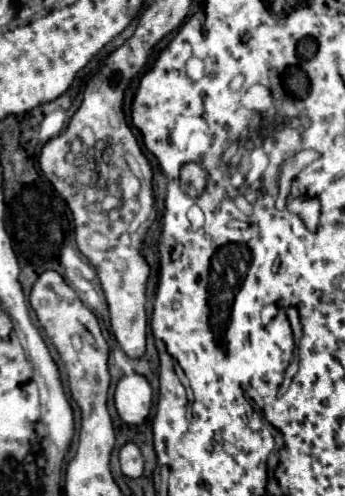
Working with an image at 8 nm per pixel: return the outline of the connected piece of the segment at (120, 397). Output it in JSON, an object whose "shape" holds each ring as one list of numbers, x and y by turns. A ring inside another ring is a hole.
{"shape":[[142,374,122,376,114,392,114,402,120,418,126,424,142,424,150,414,152,388]]}

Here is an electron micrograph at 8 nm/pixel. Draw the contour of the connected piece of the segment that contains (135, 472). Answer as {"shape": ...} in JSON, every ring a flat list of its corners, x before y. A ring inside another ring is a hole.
{"shape":[[126,442,120,448,120,466,122,466,122,472,130,478,138,478,142,474,144,458,142,458,140,448,134,442]]}

